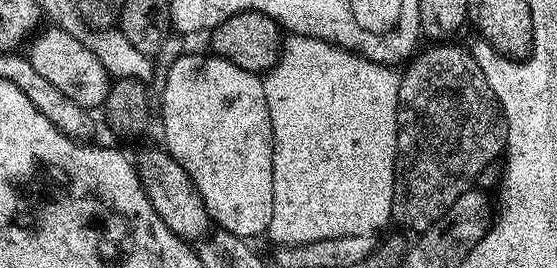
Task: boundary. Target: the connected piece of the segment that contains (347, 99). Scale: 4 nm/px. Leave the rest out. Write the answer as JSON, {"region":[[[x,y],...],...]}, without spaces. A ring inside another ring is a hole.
{"region":[[[289,35],[284,38],[281,56],[273,68],[263,77],[267,95],[267,111],[271,115],[273,132],[273,210],[267,234],[274,246],[302,245],[315,243],[315,239],[335,239],[343,235],[373,235],[376,229],[390,224],[393,216],[393,196],[395,195],[395,175],[397,174],[397,86],[398,74],[390,66],[368,61],[357,53],[348,53],[336,45],[320,41],[314,37]]]}

